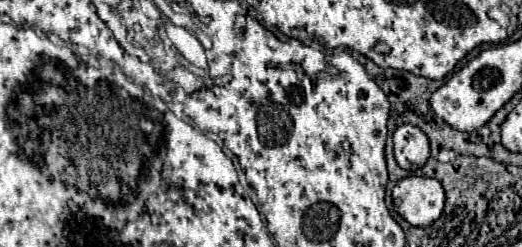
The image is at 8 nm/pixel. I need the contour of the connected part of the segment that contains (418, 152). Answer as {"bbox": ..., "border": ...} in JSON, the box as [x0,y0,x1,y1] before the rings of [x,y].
{"bbox":[393,124,431,170],"border":[[[403,124],[395,130],[393,148],[395,148],[397,164],[405,170],[423,168],[431,154],[427,134],[413,124]]]}

